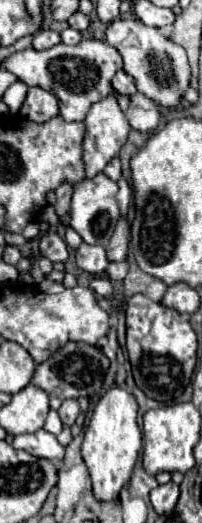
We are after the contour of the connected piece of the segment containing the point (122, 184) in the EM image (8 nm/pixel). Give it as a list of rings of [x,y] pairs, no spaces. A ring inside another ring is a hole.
[[[120,179],[118,181],[118,187],[119,189],[117,193],[117,198],[118,198],[120,216],[126,217],[130,207],[129,205],[132,202],[133,191],[129,182],[125,179]]]

